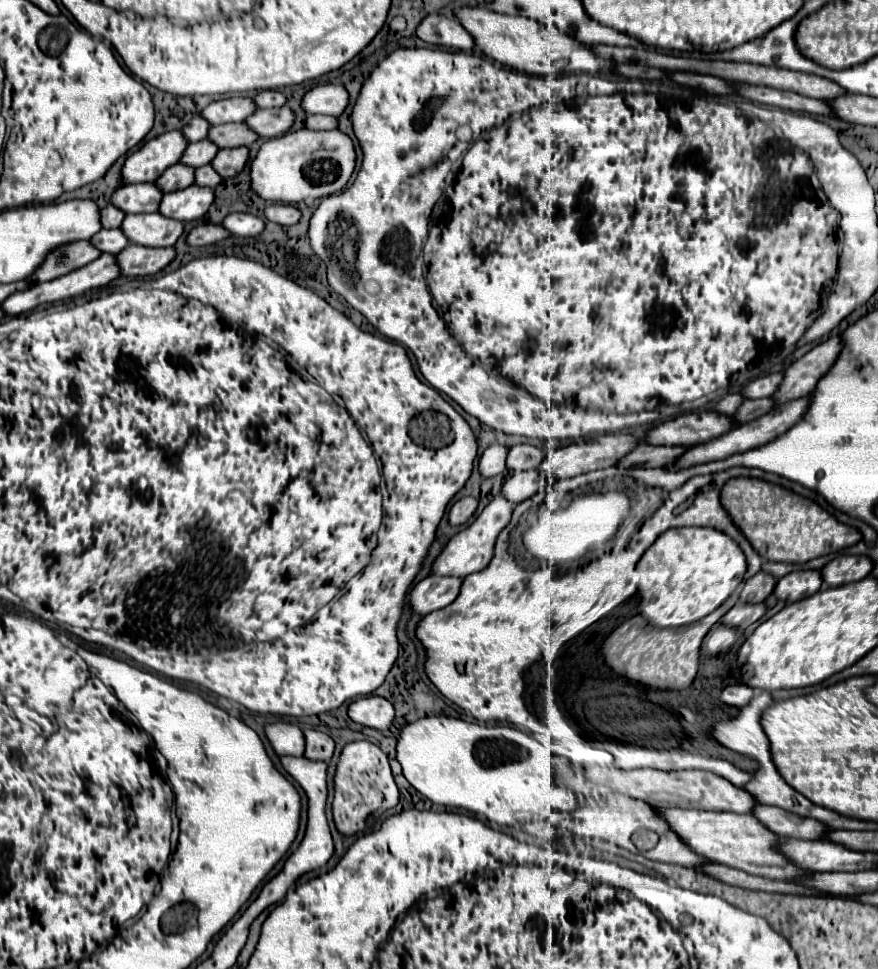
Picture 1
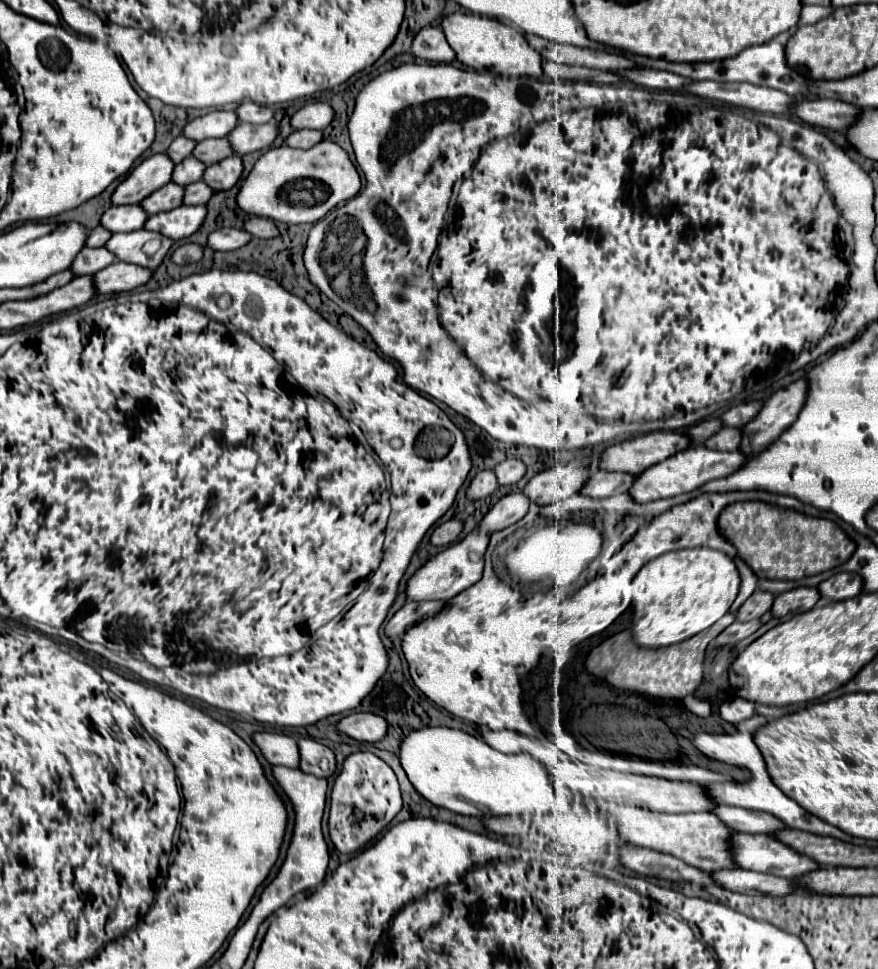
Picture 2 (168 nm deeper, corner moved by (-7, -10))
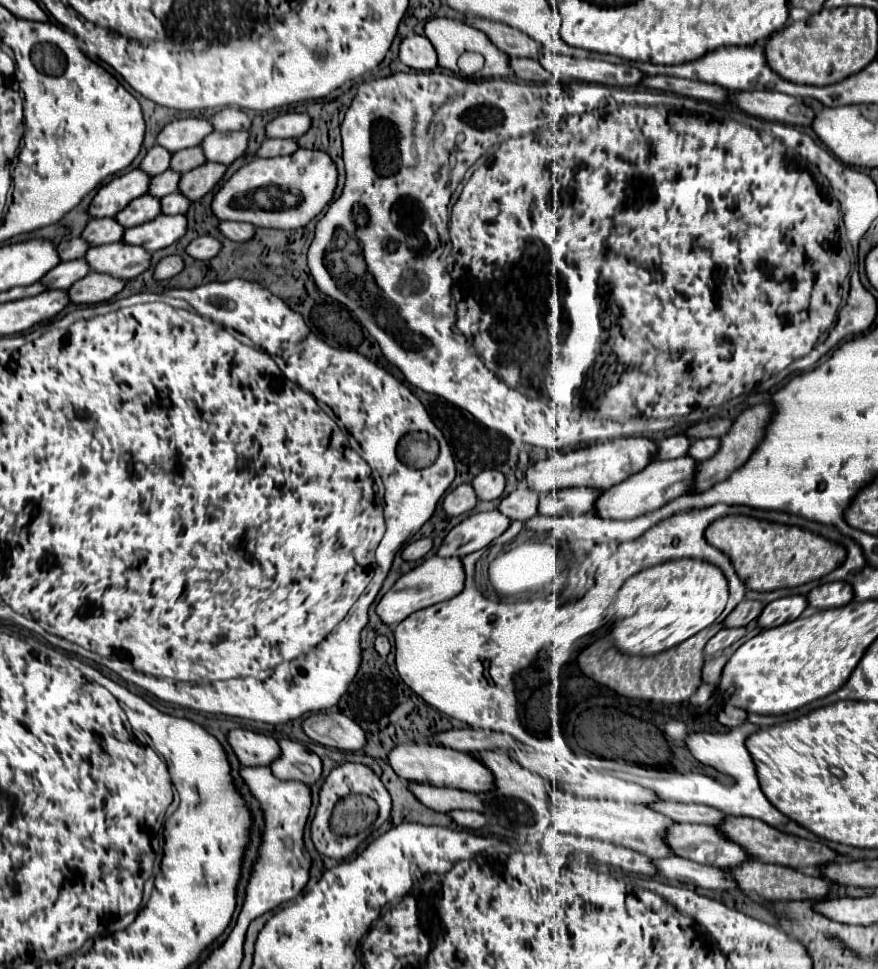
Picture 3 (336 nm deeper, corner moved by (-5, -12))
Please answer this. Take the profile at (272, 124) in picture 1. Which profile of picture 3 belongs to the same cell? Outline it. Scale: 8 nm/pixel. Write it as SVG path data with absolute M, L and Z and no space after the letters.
M239 130L239 132L211 132L201 146L209 162L221 162L229 166L233 160L245 154L247 144L249 132Z

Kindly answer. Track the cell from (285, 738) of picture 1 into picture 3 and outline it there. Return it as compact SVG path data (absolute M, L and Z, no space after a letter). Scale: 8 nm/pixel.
M243 728L229 732L229 744L243 766L271 766L281 756L275 738Z

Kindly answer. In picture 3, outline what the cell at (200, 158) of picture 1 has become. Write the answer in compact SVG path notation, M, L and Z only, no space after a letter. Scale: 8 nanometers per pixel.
M167 170L167 172L159 174L159 176L153 176L149 194L163 198L163 196L167 196L171 192L177 192L179 190L179 180L181 180L181 172L175 172L175 170Z

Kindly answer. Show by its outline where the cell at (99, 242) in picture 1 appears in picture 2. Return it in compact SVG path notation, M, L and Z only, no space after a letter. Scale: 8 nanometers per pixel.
M83 248L71 264L73 274L77 276L93 276L115 260L115 256L107 248Z

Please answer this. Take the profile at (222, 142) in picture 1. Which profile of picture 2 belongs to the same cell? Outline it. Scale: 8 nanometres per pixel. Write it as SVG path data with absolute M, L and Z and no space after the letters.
M225 138L203 140L203 142L197 142L197 146L193 148L193 158L201 160L205 166L221 162L223 158L227 158L231 154L233 154L233 150L229 148L229 142Z

